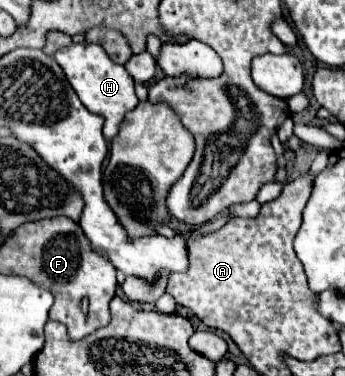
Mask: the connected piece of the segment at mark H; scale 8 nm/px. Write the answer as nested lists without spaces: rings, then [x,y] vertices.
[[[88,42],[72,44],[68,48],[60,48],[54,54],[54,60],[64,70],[66,78],[68,78],[70,86],[74,88],[74,92],[78,94],[80,102],[90,112],[104,116],[104,120],[106,120],[104,122],[104,138],[112,140],[120,130],[124,114],[138,104],[138,98],[136,98],[136,92],[134,92],[134,80],[130,78],[126,68],[120,66],[120,64],[112,64],[112,60],[106,56],[106,52],[100,46],[88,44]]]

